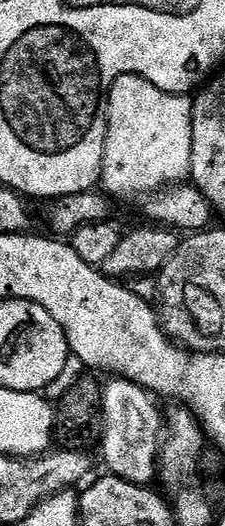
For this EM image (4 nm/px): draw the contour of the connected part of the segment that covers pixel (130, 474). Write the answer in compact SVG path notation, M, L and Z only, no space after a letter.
M117 376L111 377L109 381L110 383L105 383L102 386L102 416L100 419L102 425L100 430L100 435L102 434L102 458L106 461L107 466L105 469L118 478L135 482L141 486L150 486L153 483L153 478L155 481L158 474L158 455L164 437L163 411L161 409L158 411L157 404L153 402L155 399L134 382Z

